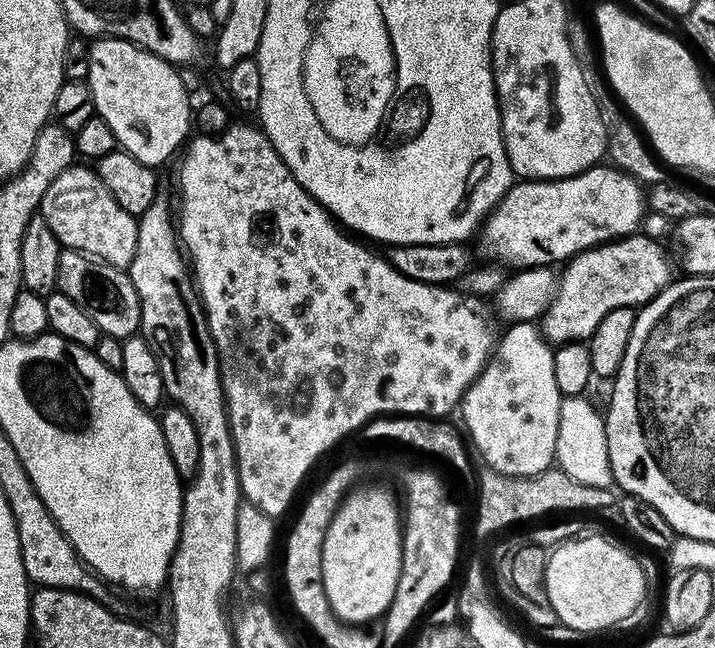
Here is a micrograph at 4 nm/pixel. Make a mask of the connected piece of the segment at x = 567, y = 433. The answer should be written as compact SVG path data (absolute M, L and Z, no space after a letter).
M583 395L569 396L561 402L560 421L558 422L557 446L555 452L555 463L560 471L570 474L574 482L582 482L586 486L598 486L599 488L612 488L612 467L608 457L608 443L606 442L606 430L604 429L604 416L591 404L584 400Z

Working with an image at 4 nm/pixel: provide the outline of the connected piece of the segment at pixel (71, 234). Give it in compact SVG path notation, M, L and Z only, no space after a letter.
M73 166L58 174L42 198L39 215L50 222L50 230L65 249L83 252L115 268L127 270L130 266L138 246L137 217L118 206L114 194L106 190L102 178L91 167Z

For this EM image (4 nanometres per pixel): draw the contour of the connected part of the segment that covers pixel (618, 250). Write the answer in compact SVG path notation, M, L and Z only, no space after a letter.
M640 235L624 236L621 240L610 240L607 244L599 244L597 248L588 248L563 265L564 273L562 271L559 273L554 298L538 324L540 333L550 345L587 342L594 334L598 322L602 322L602 318L606 318L610 310L639 309L650 303L663 288L672 283L674 273L672 273L671 266L668 265L667 258L664 257L663 250L650 237Z

